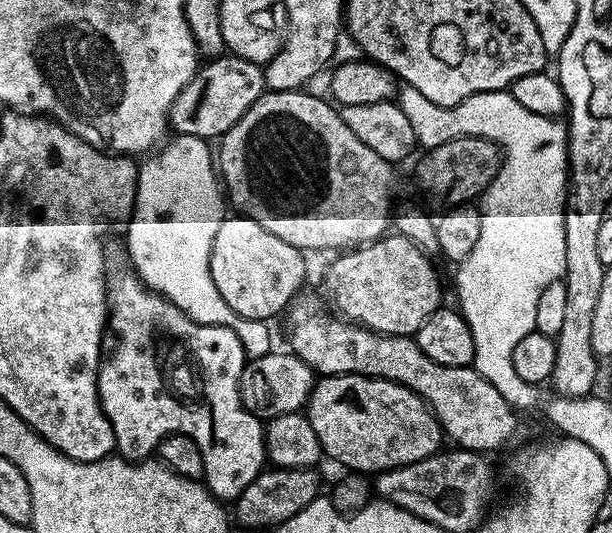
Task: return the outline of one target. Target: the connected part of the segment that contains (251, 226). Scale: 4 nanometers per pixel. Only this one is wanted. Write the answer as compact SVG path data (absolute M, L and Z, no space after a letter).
M223 217L216 240L212 240L212 280L216 280L216 290L224 296L232 312L266 322L281 310L283 313L295 301L297 290L306 278L306 262L302 259L305 257L303 251L292 244L284 244L280 236L272 236L268 228L260 228L256 220L233 217Z

